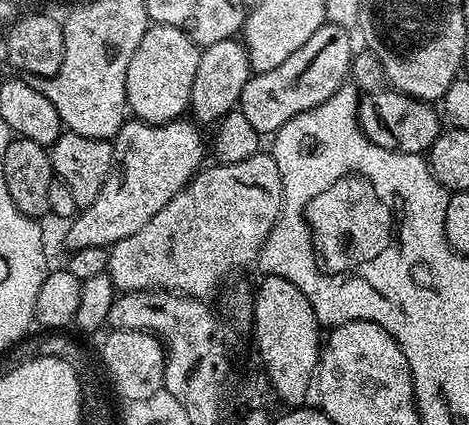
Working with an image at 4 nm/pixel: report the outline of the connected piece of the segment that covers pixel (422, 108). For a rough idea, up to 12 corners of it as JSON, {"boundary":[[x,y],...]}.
{"boundary":[[364,93],[357,124],[375,146],[416,156],[443,131],[432,103]]}

